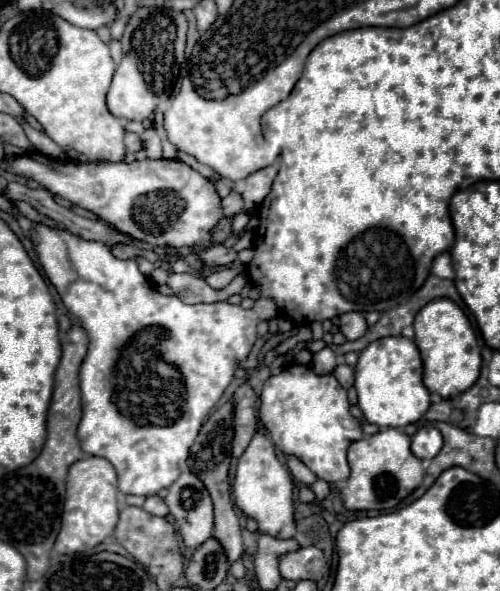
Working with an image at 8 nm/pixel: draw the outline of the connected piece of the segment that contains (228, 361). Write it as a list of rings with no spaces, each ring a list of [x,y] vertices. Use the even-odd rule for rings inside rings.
[[[37,223],[37,227],[33,229],[31,233],[31,239],[35,243],[35,249],[39,253],[39,261],[49,277],[49,281],[55,285],[55,289],[59,291],[65,307],[69,309],[69,313],[73,313],[83,329],[87,331],[89,335],[89,351],[87,351],[87,357],[81,365],[81,407],[83,407],[83,413],[85,417],[81,417],[79,421],[79,429],[77,429],[77,437],[81,441],[81,449],[87,453],[87,455],[97,455],[97,457],[105,457],[107,461],[113,463],[115,471],[117,471],[117,477],[119,477],[119,491],[121,493],[129,493],[129,495],[143,495],[143,497],[149,497],[149,495],[157,495],[161,489],[169,487],[185,469],[187,469],[187,455],[189,455],[189,447],[193,445],[207,413],[217,405],[217,401],[221,399],[225,387],[231,383],[233,379],[233,373],[235,373],[235,365],[237,361],[245,361],[253,343],[257,341],[257,323],[261,319],[269,321],[271,317],[277,315],[277,305],[275,301],[271,299],[257,299],[255,301],[255,307],[253,309],[243,309],[241,305],[231,305],[227,301],[219,301],[219,303],[211,303],[211,305],[187,305],[183,303],[177,295],[161,295],[151,283],[149,279],[137,269],[137,263],[133,259],[127,259],[127,261],[121,261],[121,259],[115,259],[109,251],[107,245],[103,243],[95,243],[95,241],[83,241],[79,239],[77,235],[69,233],[67,229],[51,229],[47,225],[41,225]]]

